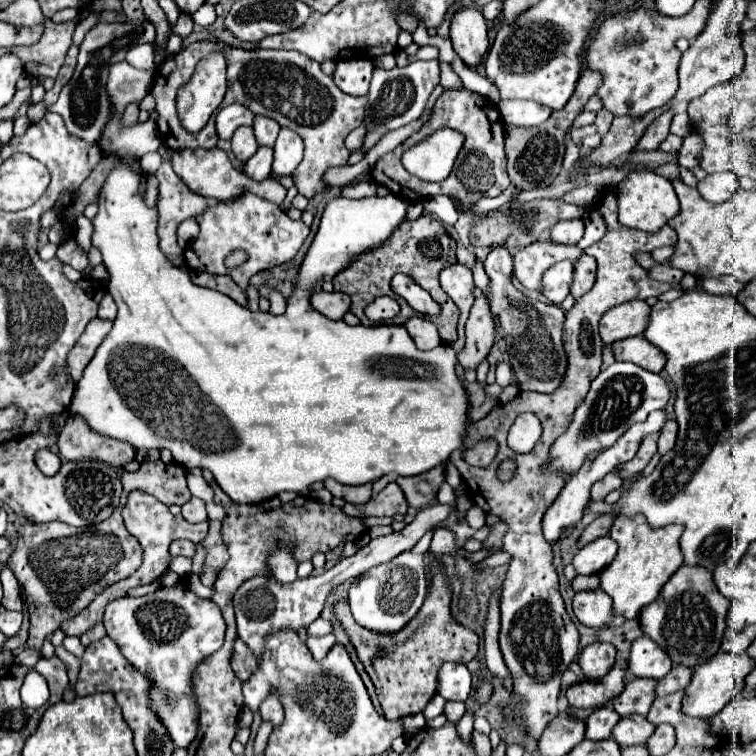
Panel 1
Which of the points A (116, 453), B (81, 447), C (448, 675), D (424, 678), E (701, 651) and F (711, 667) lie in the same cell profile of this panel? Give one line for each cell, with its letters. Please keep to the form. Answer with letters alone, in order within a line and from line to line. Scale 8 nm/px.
A B
C
D
E
F

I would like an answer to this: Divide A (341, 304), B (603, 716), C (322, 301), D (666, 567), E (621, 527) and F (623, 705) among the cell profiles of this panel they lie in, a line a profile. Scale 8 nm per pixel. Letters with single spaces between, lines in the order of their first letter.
A C
B
D E
F

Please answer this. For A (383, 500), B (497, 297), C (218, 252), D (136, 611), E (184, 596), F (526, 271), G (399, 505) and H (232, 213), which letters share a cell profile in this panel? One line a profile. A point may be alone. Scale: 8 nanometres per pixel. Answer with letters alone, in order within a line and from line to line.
A G
B
C H
D E
F

